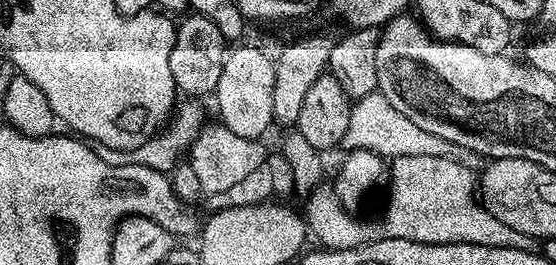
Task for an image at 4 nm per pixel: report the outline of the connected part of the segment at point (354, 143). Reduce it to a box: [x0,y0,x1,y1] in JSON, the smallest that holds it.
[347,92,479,167]

